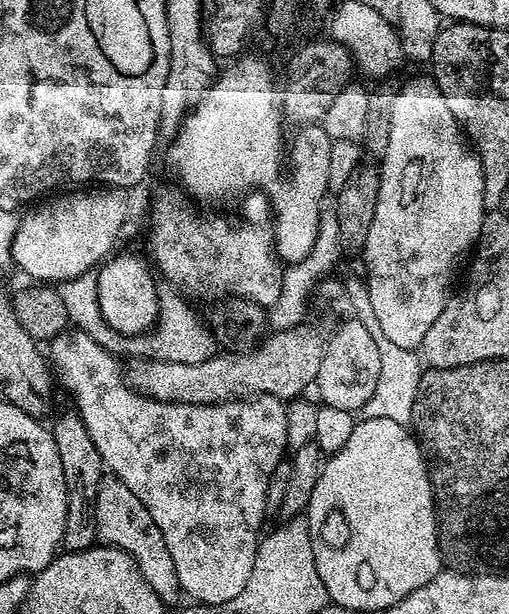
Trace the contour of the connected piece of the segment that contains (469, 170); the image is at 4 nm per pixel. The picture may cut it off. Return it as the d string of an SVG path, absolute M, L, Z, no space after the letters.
M431 77L412 78L397 89L394 112L390 112L390 144L386 144L378 169L378 204L374 208L370 236L366 236L362 251L368 265L366 281L370 308L374 308L374 316L378 316L383 335L399 347L415 351L422 344L430 324L442 316L442 308L453 289L456 269L460 265L463 267L473 253L484 223L484 169L480 156L470 145L458 120L454 120L454 112L450 112Z

